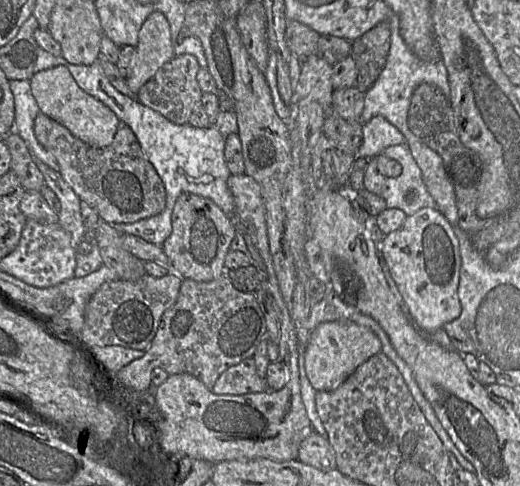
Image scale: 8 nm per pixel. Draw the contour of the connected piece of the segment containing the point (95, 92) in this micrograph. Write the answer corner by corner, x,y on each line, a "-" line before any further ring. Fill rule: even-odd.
38,48
35,73
58,65
67,67
82,90
108,106
121,122
126,123
132,129
143,152
164,183
166,206
161,213
134,223
111,225
114,229
162,246
172,233
172,212
178,197
183,192
211,199
227,216
233,219
234,198
227,185
227,180
232,174
225,162
224,148
225,137
231,133
237,133
238,130
234,111
220,110
214,123
205,128
198,128
188,123
176,124
140,103
136,97
128,97
113,87
106,78
99,60
91,65
75,65
70,64
62,56
54,56

